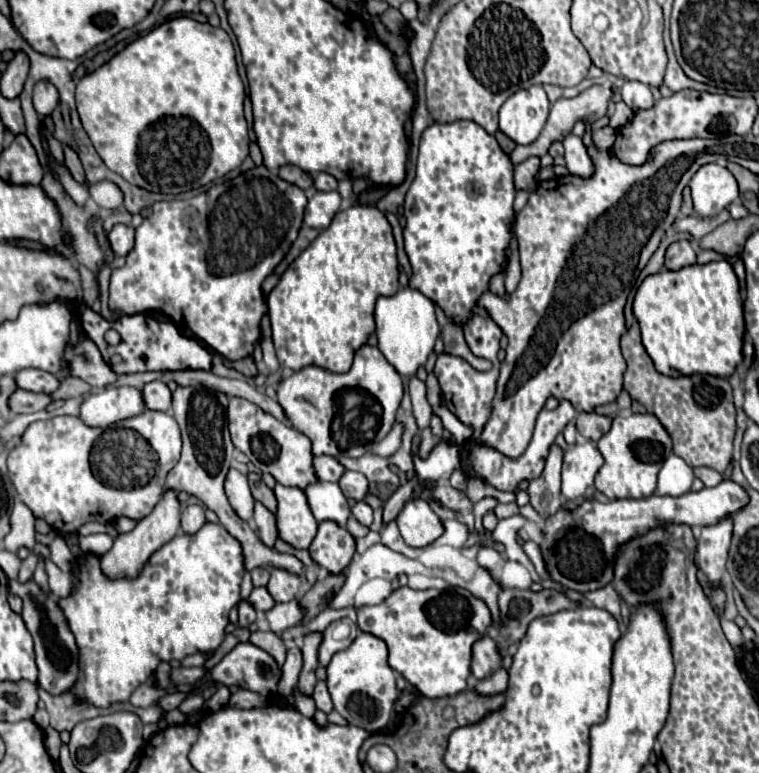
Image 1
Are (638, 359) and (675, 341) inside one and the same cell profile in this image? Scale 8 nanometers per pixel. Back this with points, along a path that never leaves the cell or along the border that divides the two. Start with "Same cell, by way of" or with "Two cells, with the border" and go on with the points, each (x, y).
Two cells, with the border (641, 335), (643, 347), (647, 350), (655, 369), (659, 373), (669, 377), (707, 374), (727, 378)

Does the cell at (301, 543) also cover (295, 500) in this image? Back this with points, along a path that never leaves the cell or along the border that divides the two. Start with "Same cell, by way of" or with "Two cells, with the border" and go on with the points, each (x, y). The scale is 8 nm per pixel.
Same cell, by way of (309, 533)

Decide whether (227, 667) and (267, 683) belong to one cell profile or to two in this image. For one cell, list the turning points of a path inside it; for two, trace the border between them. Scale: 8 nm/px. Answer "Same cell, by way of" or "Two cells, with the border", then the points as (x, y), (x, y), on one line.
Same cell, by way of (248, 671)

